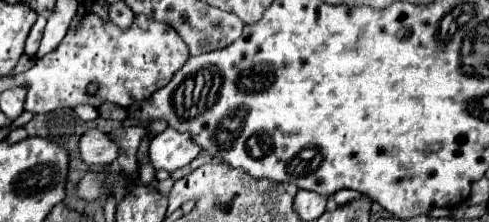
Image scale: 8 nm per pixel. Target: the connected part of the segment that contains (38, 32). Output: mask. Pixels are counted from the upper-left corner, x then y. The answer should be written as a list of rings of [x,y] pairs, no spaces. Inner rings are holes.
[[[38,16],[36,24],[32,26],[28,38],[26,39],[25,42],[24,53],[26,55],[30,57],[35,57],[36,50],[38,50],[46,23],[47,23],[46,18]]]

